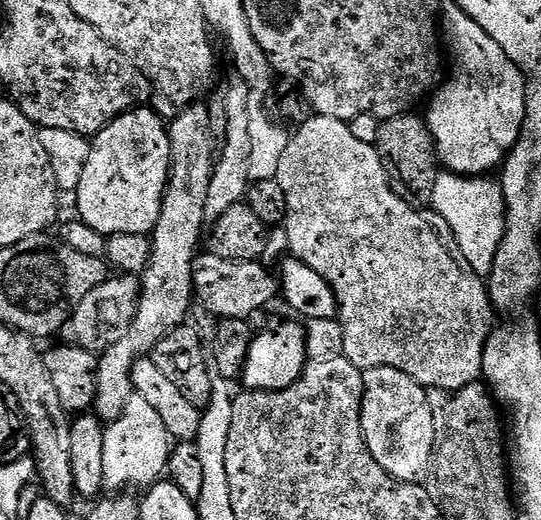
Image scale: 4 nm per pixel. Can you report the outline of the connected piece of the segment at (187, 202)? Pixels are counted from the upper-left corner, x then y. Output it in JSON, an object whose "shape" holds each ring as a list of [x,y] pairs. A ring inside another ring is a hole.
{"shape":[[[191,103],[185,109],[175,112],[174,122],[171,120],[168,125],[170,178],[166,180],[160,219],[156,219],[156,227],[150,237],[150,262],[140,274],[138,305],[121,336],[98,357],[96,413],[102,419],[112,419],[121,414],[126,400],[132,394],[132,359],[149,354],[167,331],[183,324],[187,320],[186,312],[190,309],[190,301],[192,305],[194,259],[200,253],[198,244],[201,241],[203,244],[204,241],[204,226],[208,221],[208,183],[212,179],[216,160],[216,142],[209,135],[208,109],[205,104],[198,104]]]}

